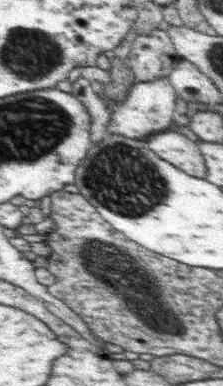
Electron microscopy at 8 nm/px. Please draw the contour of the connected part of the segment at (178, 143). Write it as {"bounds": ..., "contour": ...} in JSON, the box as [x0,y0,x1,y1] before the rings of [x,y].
{"bounds":[147,131,207,179],"contour":[[[163,131],[151,135],[147,143],[160,159],[183,169],[195,178],[205,179],[207,167],[204,158],[197,144],[187,136],[173,131]]]}

